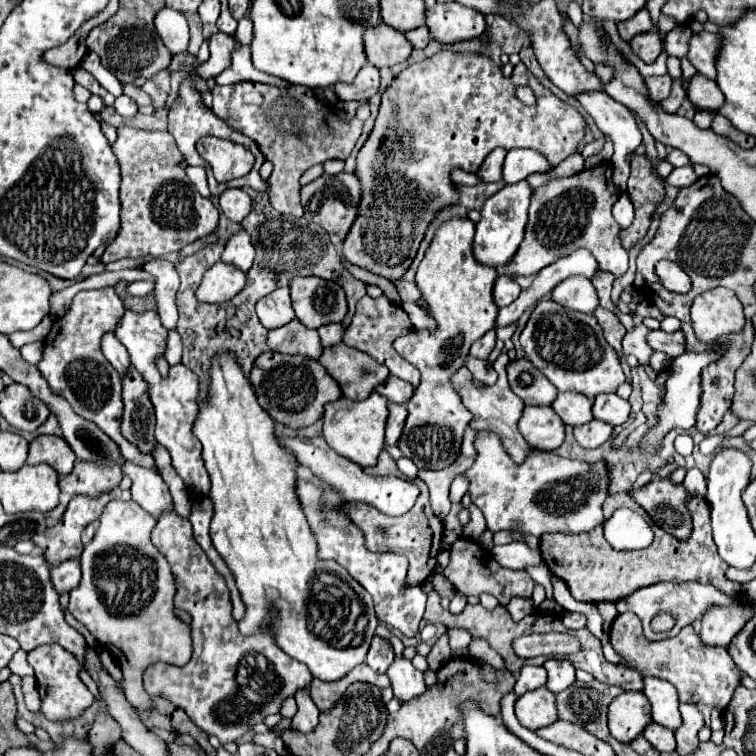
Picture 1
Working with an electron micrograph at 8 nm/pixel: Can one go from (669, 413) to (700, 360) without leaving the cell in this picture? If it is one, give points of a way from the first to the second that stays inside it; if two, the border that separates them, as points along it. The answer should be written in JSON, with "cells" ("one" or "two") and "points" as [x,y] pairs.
{"cells":"one","points":[[680,387]]}

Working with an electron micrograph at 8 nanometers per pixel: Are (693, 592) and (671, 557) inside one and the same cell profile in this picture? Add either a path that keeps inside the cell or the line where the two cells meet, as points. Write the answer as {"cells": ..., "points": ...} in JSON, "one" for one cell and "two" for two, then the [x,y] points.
{"cells":"two","points":[[643,587],[651,586],[658,582],[699,582],[714,586],[714,588],[721,590],[724,594],[733,597]]}

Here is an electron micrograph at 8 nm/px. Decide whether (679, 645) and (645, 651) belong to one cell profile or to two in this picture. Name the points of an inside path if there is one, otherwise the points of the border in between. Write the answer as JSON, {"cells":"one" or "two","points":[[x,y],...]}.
{"cells":"one","points":[[662,646]]}

